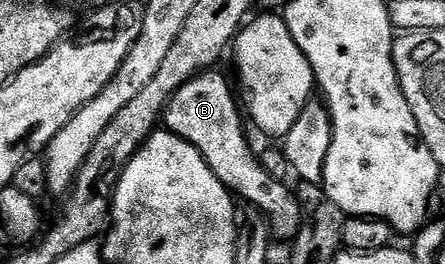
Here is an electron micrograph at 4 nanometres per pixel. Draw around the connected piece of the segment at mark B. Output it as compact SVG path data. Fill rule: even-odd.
M207 71L184 83L184 87L180 87L180 91L172 95L172 99L166 104L164 125L169 132L175 133L177 137L196 147L196 151L200 151L204 163L208 163L216 179L220 179L220 183L231 194L239 198L242 196L248 204L255 205L270 220L270 229L276 236L293 238L300 224L297 196L292 189L290 193L291 186L287 182L272 179L272 175L268 175L262 165L259 154L250 150L242 117L244 121L244 113L236 100L235 90L234 93L230 90L229 83L218 71Z

